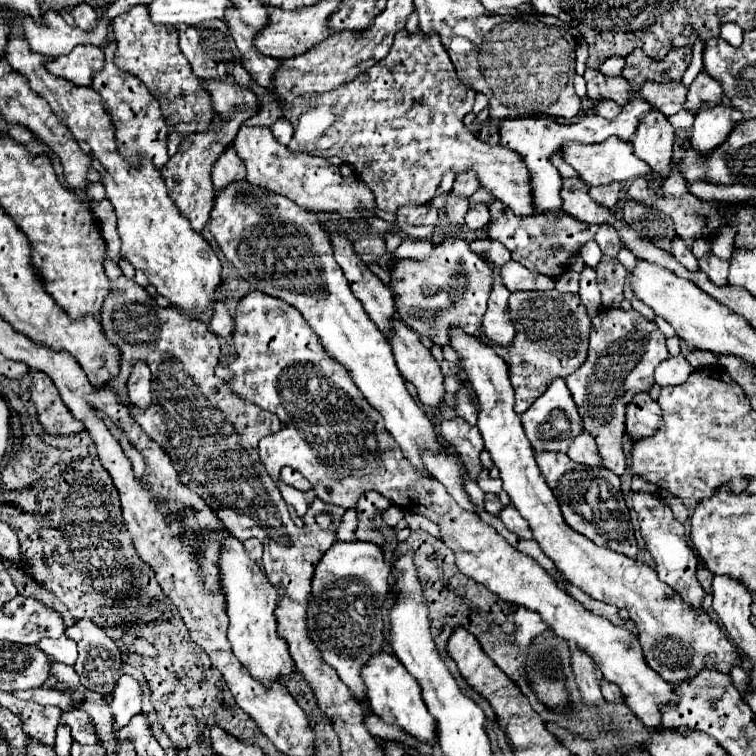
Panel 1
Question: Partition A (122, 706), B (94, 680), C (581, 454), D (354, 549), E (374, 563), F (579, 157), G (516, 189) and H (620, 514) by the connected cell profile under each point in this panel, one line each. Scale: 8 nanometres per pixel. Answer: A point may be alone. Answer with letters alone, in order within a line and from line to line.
A
B
C
D E
F
G
H

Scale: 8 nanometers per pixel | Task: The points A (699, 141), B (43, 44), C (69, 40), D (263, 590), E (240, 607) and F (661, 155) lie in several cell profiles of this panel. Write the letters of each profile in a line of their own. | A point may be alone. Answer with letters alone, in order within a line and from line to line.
A
B C
D E
F

